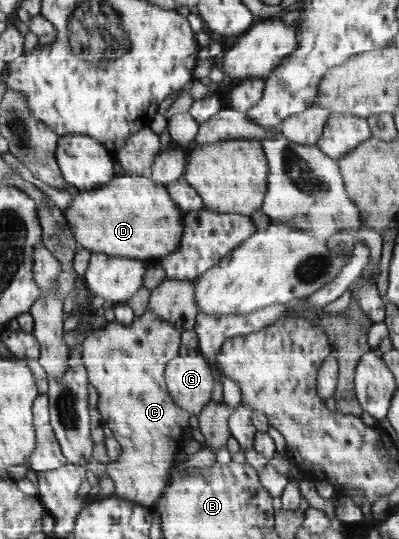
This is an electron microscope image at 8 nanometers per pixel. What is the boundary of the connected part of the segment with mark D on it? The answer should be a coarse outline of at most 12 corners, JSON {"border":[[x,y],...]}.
{"border":[[150,176],[79,191],[64,211],[92,253],[159,262],[184,212]]}

